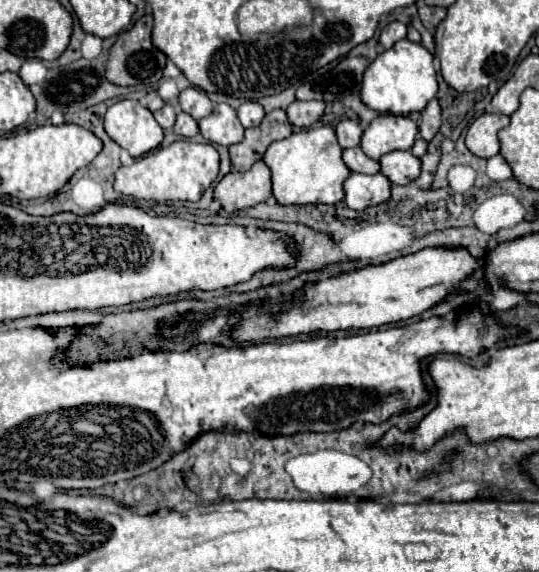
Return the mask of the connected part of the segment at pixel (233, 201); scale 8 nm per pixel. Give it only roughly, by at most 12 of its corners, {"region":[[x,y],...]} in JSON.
{"region":[[263,160],[247,172],[231,170],[215,186],[229,214],[271,196]]}

